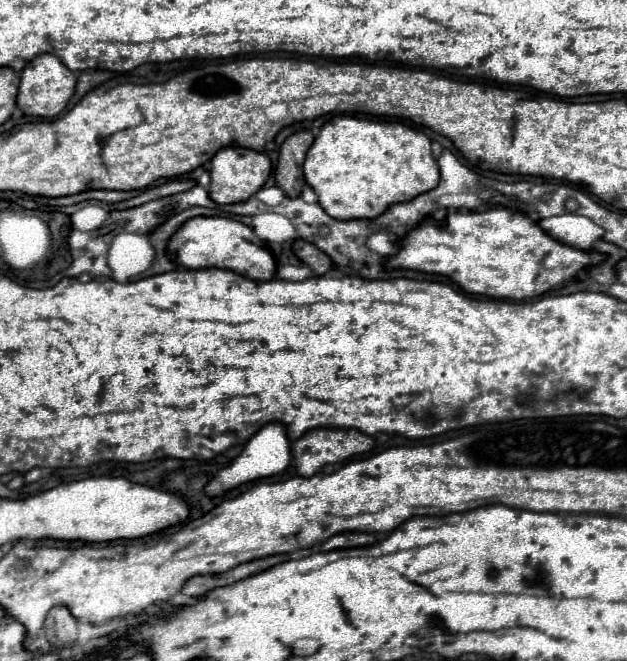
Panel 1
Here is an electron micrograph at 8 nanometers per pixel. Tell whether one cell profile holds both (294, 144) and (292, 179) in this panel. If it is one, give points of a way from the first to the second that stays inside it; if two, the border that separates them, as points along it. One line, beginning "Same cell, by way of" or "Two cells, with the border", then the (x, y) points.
Same cell, by way of (287, 155)

